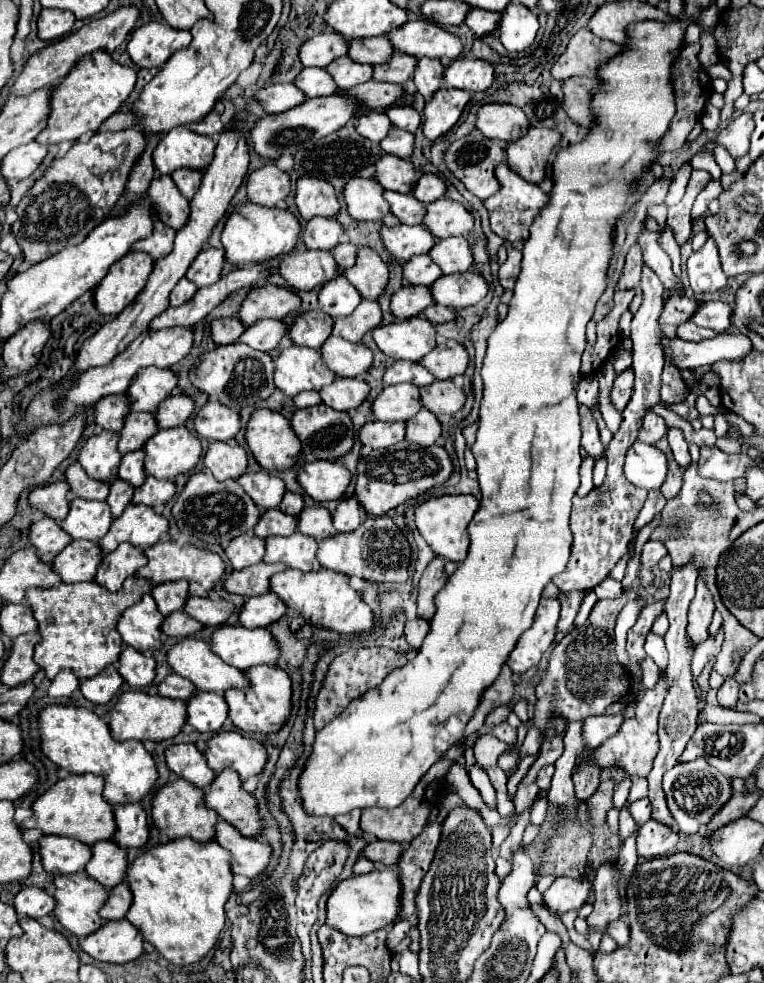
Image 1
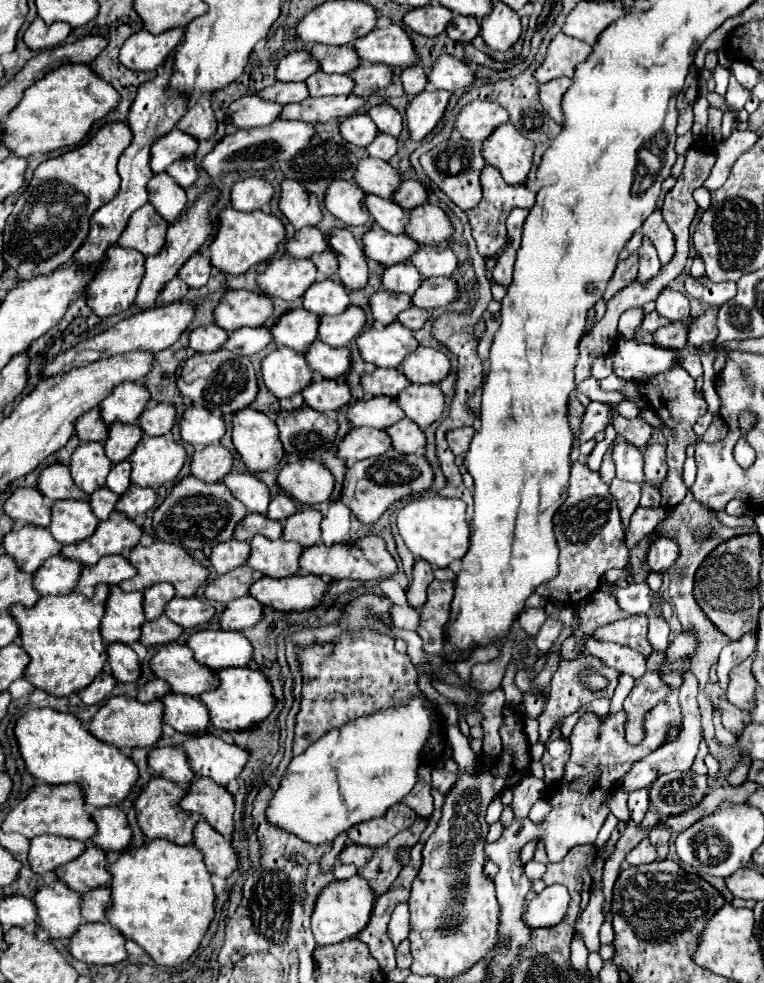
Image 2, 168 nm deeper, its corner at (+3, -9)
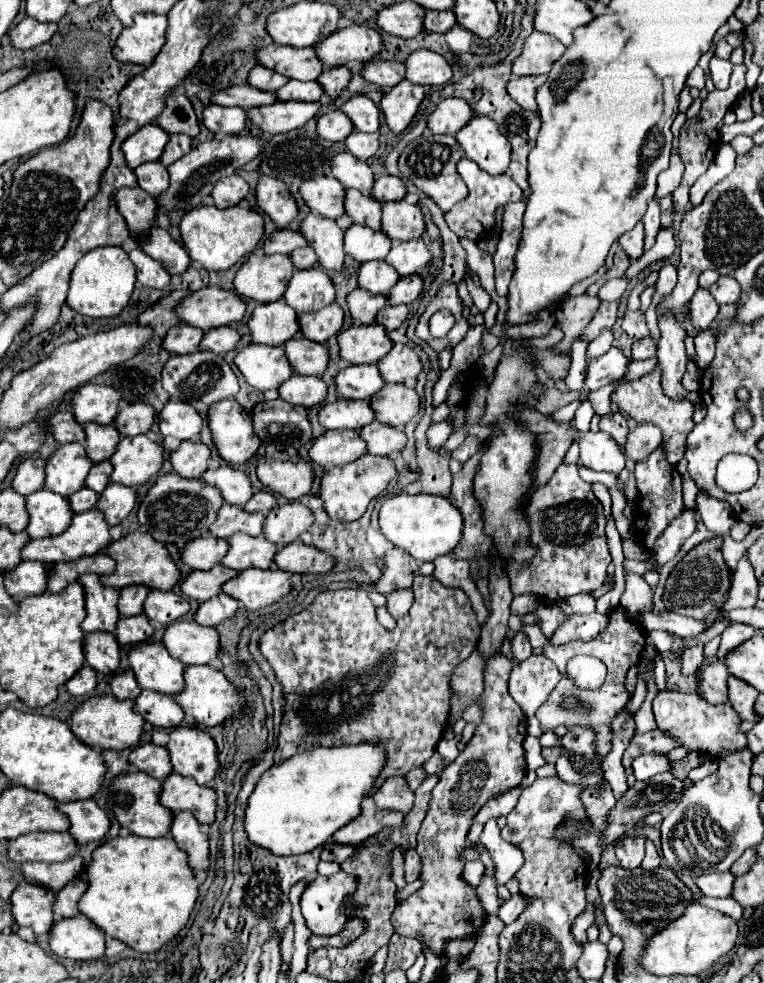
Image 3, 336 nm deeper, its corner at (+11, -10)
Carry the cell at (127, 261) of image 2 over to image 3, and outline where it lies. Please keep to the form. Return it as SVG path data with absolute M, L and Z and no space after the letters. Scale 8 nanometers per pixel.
M118 246L96 248L88 252L88 256L80 260L80 264L76 264L72 278L70 278L70 290L68 290L66 304L84 316L110 318L110 316L120 314L126 308L132 296L132 290L134 290L134 282L136 282L134 264L128 260L128 254L122 248Z

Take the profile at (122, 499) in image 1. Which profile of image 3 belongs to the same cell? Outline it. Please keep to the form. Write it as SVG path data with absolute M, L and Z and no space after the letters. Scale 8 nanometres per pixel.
M80 488L78 492L74 492L70 498L68 498L68 504L72 508L72 512L86 512L88 508L94 508L96 506L96 492L92 492L90 488Z

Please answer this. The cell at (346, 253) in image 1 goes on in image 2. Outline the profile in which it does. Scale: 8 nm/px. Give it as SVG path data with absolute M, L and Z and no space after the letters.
M328 249L320 255L312 255L312 261L316 263L320 277L330 277L338 271L338 259L336 259L336 253L332 249Z

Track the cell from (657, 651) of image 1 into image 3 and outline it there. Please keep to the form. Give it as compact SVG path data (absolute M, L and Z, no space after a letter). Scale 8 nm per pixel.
M624 572L624 576L626 576L626 588L620 596L620 606L632 614L650 610L654 602L652 602L652 592L646 580L640 574L632 574L632 572Z

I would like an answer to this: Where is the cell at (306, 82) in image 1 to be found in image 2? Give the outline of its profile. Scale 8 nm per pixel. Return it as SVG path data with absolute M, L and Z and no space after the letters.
M276 81L272 87L262 89L258 95L264 99L282 103L282 105L298 103L298 101L304 101L310 97L306 83L282 83L282 81Z

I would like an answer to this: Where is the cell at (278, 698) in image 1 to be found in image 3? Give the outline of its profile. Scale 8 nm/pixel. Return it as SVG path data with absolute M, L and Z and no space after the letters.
M186 666L184 672L184 690L174 696L176 704L194 718L194 722L202 728L212 728L228 720L234 712L240 712L244 708L244 694L238 692L220 670L214 670L210 666Z

